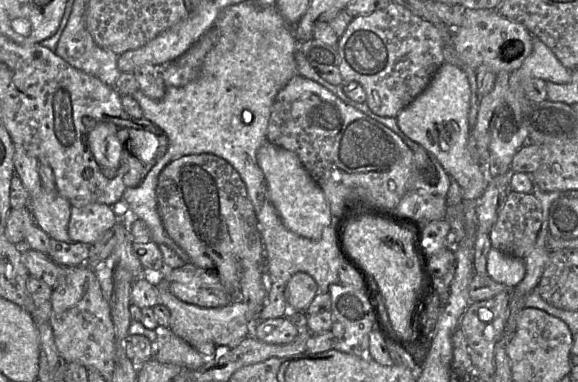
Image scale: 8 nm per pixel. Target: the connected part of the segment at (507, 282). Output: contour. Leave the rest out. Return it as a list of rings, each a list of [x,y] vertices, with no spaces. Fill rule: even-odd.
[[[491,247],[487,256],[486,275],[510,289],[517,286],[526,273],[524,259]]]

